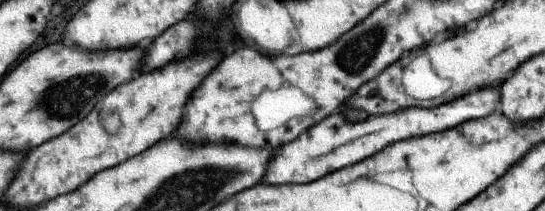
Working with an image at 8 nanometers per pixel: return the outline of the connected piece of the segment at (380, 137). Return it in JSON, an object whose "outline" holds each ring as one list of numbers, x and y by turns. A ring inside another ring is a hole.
{"outline":[[488,86,488,88,480,88,476,92,464,94,464,96,456,98,454,102,448,102,448,104,442,104,436,108,404,108,404,110,396,110,390,114,368,116,362,122,346,122,340,114,328,116,322,122,317,122,307,128,292,142,274,149,266,164,262,183,276,185,312,182,316,178,322,178,328,172,334,172,338,168,360,162,392,142,442,132,442,130,454,128,472,118,484,118,496,108,496,104,498,104,498,86,496,88]]}

